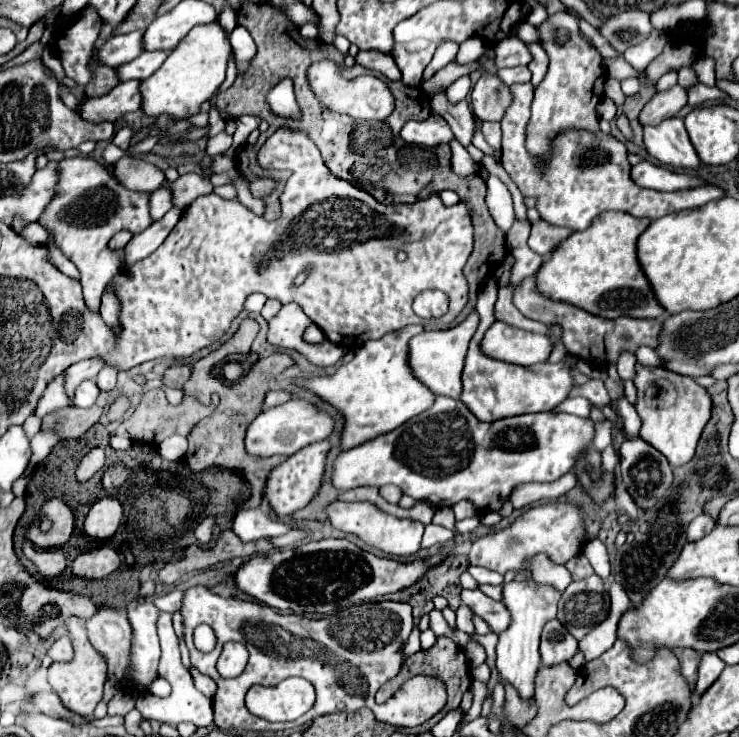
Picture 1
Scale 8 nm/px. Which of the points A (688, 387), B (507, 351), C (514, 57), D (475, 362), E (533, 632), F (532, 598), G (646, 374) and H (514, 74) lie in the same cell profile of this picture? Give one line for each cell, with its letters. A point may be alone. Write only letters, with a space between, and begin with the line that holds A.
A G
B
C
D
E F
H

